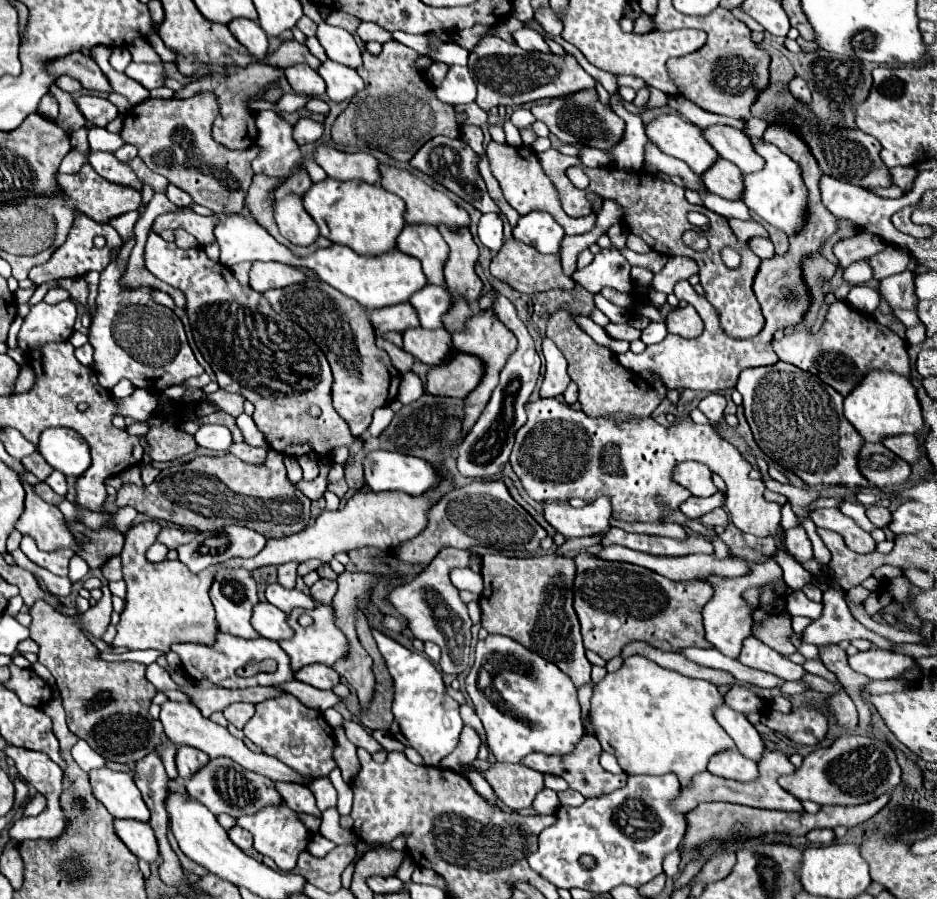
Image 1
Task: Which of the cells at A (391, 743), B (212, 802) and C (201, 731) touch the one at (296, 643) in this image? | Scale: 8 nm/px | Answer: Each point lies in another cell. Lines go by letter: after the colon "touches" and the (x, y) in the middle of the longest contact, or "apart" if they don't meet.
A: apart
B: apart
C: apart

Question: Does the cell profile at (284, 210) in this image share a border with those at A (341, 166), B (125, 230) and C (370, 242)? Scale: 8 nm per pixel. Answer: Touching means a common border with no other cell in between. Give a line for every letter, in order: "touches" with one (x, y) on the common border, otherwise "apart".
A: apart
B: apart
C: touches (310, 216)

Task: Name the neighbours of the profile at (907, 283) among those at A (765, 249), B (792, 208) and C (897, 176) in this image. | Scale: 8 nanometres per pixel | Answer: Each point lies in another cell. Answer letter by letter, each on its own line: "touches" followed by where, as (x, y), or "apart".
A: apart
B: apart
C: apart

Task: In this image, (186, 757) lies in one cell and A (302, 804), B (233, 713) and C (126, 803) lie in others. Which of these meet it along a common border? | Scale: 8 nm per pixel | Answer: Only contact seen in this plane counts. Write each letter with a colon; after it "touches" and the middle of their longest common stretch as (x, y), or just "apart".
A: apart
B: apart
C: apart

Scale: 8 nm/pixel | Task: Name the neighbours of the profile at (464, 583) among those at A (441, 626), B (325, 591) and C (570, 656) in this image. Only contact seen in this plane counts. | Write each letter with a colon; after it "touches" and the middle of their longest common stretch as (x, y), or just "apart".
A: touches (450, 577)
B: apart
C: touches (482, 583)

